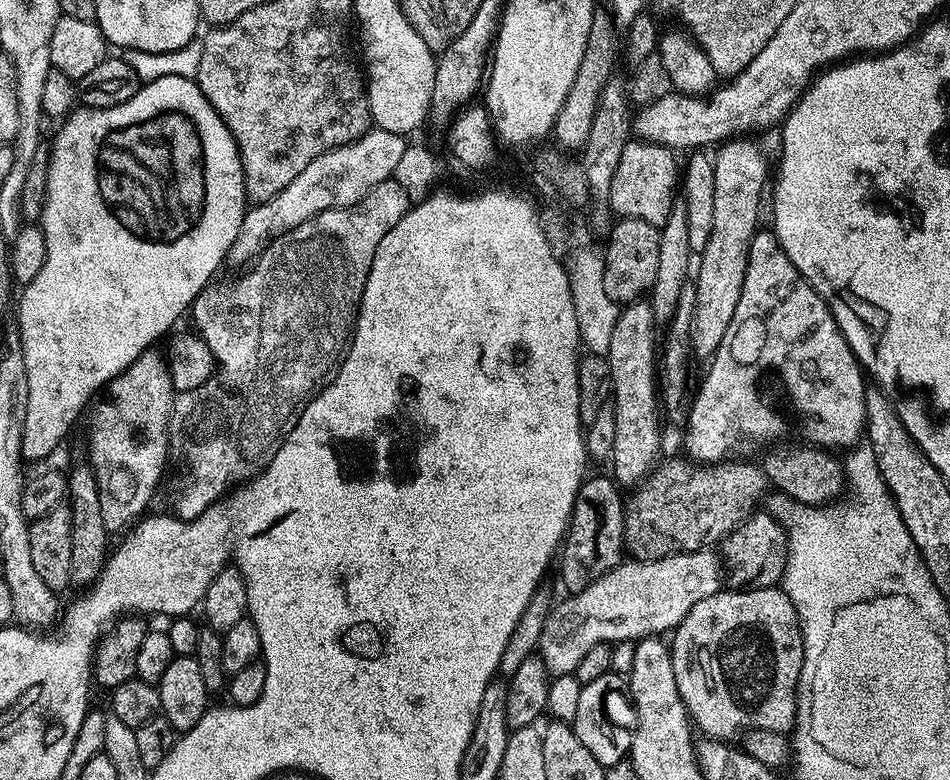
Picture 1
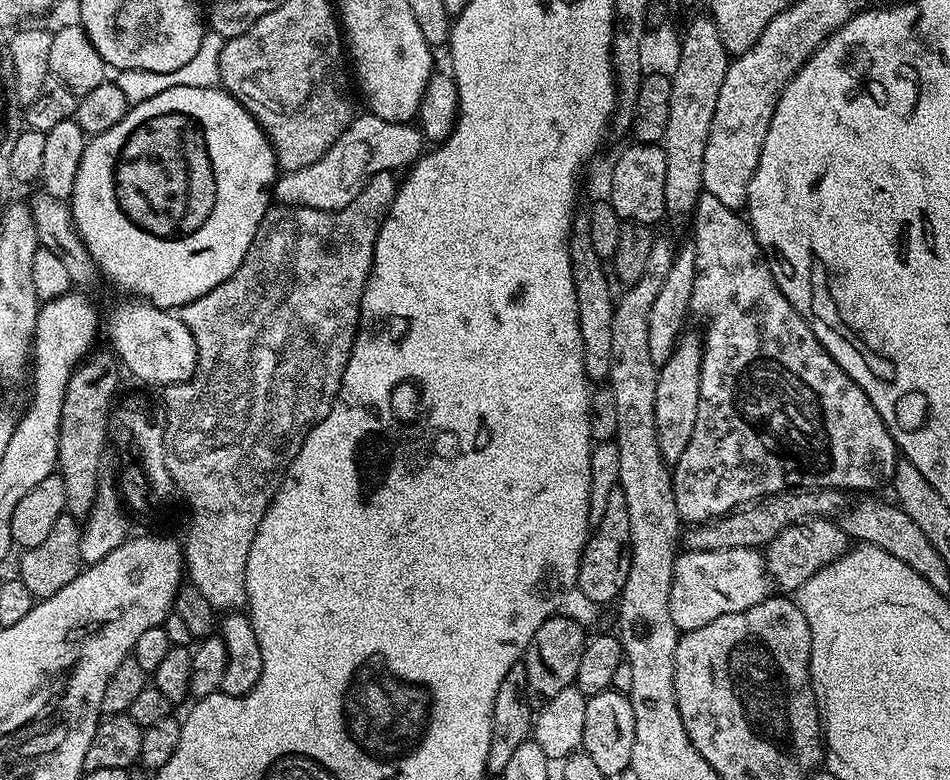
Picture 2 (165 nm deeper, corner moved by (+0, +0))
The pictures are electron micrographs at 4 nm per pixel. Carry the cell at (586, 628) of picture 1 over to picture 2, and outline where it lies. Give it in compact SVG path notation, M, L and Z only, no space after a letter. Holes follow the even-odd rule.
M755 548L688 550L677 555L672 575L672 617L681 633L693 632L714 618L750 610L770 595L770 577L764 557Z

